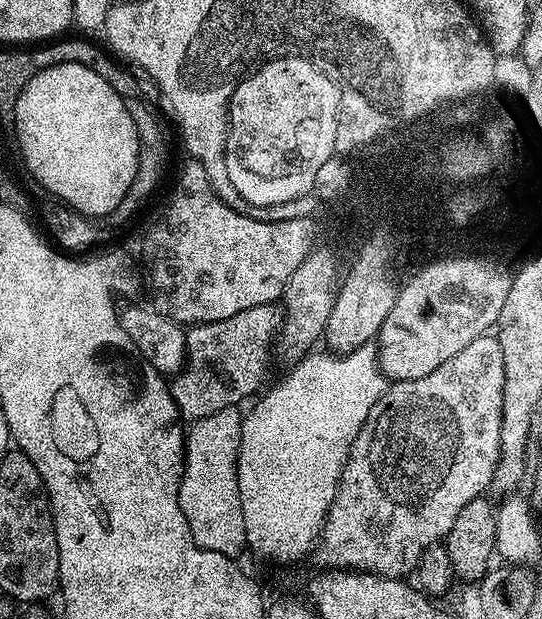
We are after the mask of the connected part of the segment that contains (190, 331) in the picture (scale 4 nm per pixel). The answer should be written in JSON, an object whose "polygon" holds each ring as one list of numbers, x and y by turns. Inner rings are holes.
{"polygon":[[278,303,249,306,249,310,241,310,233,314,233,318,196,324,186,329,187,358,183,367,174,373,169,384,171,397,179,407,180,417,187,419,188,416,188,421,194,422,217,410,234,408,242,405,241,402,246,396,254,397,264,387,263,379,267,376,271,356,273,360,273,345,276,343,279,329,283,327,283,313]]}

